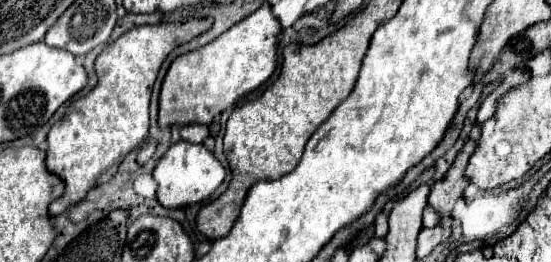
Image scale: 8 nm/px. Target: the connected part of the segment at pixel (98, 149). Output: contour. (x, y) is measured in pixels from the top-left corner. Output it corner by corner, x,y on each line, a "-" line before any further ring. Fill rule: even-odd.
188,17
176,23
140,25
112,41
96,57
96,87
86,97
76,99
66,107
64,117
50,127
46,139
46,167
66,183
62,197
50,203
50,217
56,217
82,201
92,187
112,179
120,161
146,139
150,93
162,61
178,45
210,29
212,23
212,17

